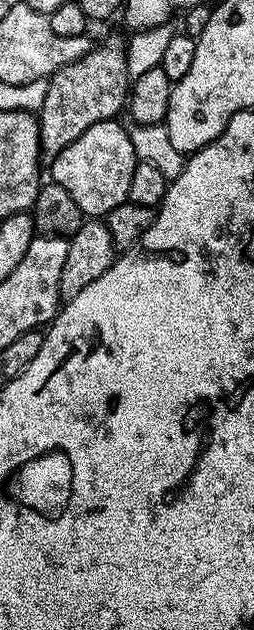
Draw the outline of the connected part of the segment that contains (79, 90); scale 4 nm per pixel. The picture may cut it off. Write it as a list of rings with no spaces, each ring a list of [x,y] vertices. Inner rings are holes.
[[[106,40],[103,44],[95,43],[76,62],[68,62],[60,70],[48,79],[48,94],[44,94],[42,107],[37,109],[36,119],[38,121],[38,150],[43,165],[53,164],[54,159],[62,153],[65,148],[72,146],[88,126],[96,126],[96,122],[113,120],[119,114],[118,111],[125,109],[128,104],[128,93],[132,83],[131,76],[126,70],[126,49],[121,40]]]

